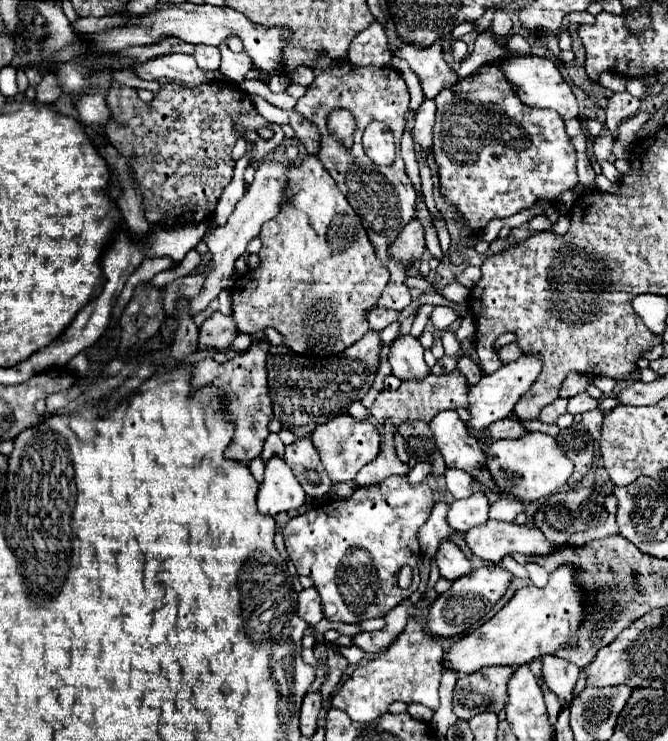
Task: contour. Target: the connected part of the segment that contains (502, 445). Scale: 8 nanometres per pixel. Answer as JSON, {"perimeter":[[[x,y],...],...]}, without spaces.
{"perimeter":[[[526,433],[518,439],[500,439],[486,447],[486,467],[506,497],[530,503],[558,493],[572,475],[572,461],[558,449],[556,441],[544,433]]]}

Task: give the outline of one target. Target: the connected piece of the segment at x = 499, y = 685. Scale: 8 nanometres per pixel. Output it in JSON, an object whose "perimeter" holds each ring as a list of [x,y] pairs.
{"perimeter":[[[484,667],[476,675],[458,677],[454,689],[454,713],[458,719],[470,721],[472,715],[492,711],[500,713],[508,701],[508,675],[516,667]]]}

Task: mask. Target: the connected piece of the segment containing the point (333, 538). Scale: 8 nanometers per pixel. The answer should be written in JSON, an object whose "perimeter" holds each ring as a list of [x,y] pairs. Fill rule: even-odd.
{"perimeter":[[[392,475],[386,481],[370,487],[360,487],[354,495],[346,501],[328,501],[322,507],[312,507],[304,515],[296,515],[284,527],[282,537],[288,549],[288,555],[298,571],[298,575],[306,575],[314,581],[316,591],[322,597],[324,617],[328,621],[342,621],[342,623],[362,623],[366,619],[384,617],[396,603],[410,597],[420,583],[418,577],[418,559],[420,547],[416,533],[424,525],[434,505],[434,493],[426,483],[412,487],[406,475]],[[410,565],[414,571],[414,581],[408,589],[398,587],[398,571]]]}

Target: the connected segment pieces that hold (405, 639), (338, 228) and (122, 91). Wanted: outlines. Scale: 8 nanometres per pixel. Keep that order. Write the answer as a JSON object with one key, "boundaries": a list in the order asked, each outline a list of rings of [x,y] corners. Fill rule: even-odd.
{"boundaries":[[[[432,561],[428,587],[426,587],[422,599],[412,603],[412,607],[408,609],[408,623],[406,623],[404,631],[378,657],[374,657],[372,661],[368,661],[364,665],[358,665],[350,673],[346,683],[340,687],[338,695],[332,699],[332,705],[346,711],[354,721],[360,721],[360,723],[374,721],[376,717],[380,717],[388,711],[392,701],[398,701],[398,699],[404,703],[412,703],[412,701],[422,703],[432,711],[438,709],[438,683],[442,677],[444,649],[442,649],[440,641],[436,637],[432,637],[420,621],[422,611],[426,611],[432,605],[432,601],[438,597],[438,593],[434,589],[438,579],[440,579],[438,567],[436,567],[436,561]]],[[[308,155],[300,167],[292,165],[288,169],[288,181],[292,195],[290,201],[282,207],[278,217],[262,225],[258,269],[252,269],[244,277],[236,279],[232,287],[232,319],[238,333],[248,335],[256,335],[268,327],[274,327],[284,337],[284,345],[298,355],[338,355],[362,339],[362,335],[370,329],[366,311],[378,303],[388,283],[388,267],[376,257],[358,215],[348,205],[318,157]]],[[[114,81],[106,93],[106,105],[110,107],[110,121],[102,133],[128,159],[130,167],[134,169],[134,179],[138,181],[138,185],[142,189],[148,223],[156,225],[156,227],[164,227],[164,229],[172,229],[172,227],[188,225],[188,223],[200,223],[204,219],[210,219],[224,187],[234,177],[236,161],[232,157],[232,149],[234,149],[238,137],[242,135],[242,127],[250,129],[250,141],[252,141],[252,135],[256,135],[258,127],[270,125],[276,131],[270,141],[260,139],[258,151],[262,151],[262,159],[284,141],[282,127],[268,123],[256,111],[252,101],[248,99],[248,93],[244,93],[242,89],[238,89],[232,83],[230,85],[226,85],[226,83],[200,85],[194,89],[186,89],[176,83],[168,83],[168,85],[160,87],[160,91],[156,93],[152,103],[144,103],[138,99],[136,89]]]]}

